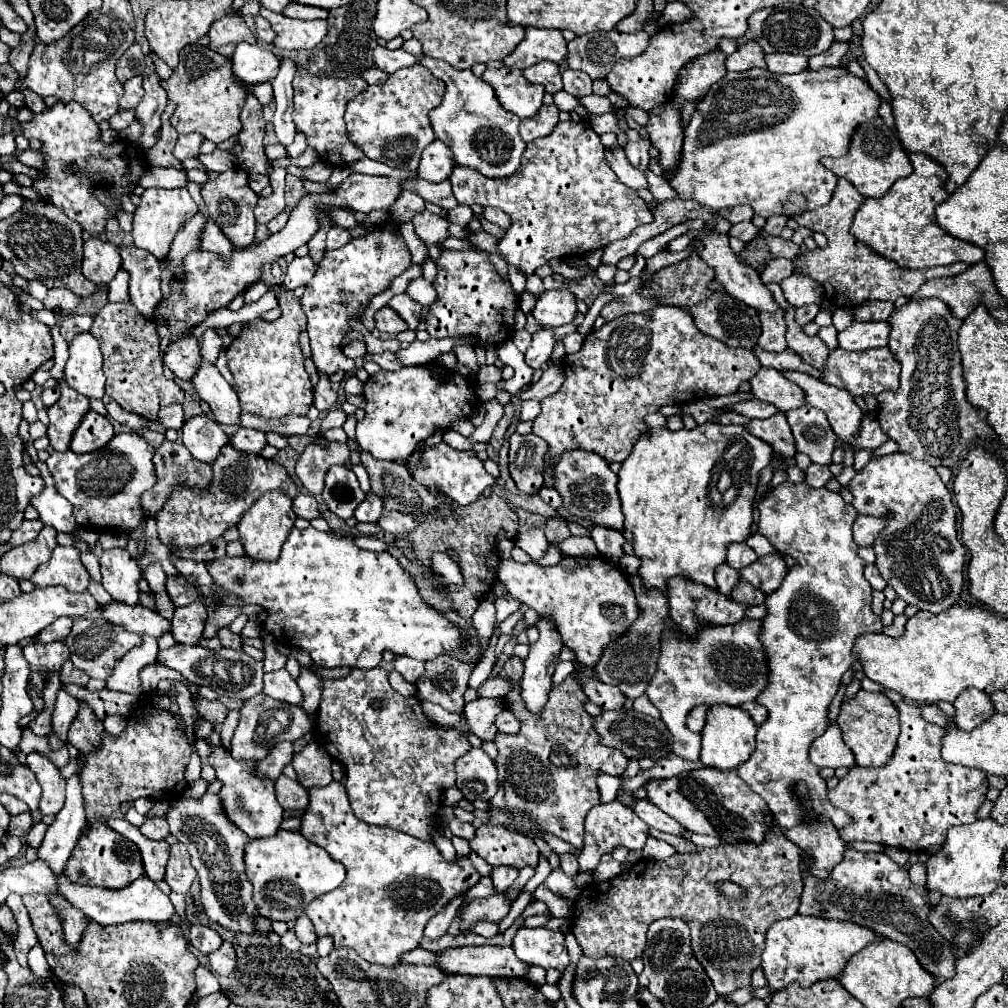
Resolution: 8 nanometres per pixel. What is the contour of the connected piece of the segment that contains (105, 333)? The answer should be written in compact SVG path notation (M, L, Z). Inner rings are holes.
M107 303L93 317L91 331L101 343L103 373L107 377L105 391L125 411L155 421L161 407L169 403L183 403L183 389L163 375L163 361L159 357L159 335L153 319L145 319L145 315L141 315L131 303Z

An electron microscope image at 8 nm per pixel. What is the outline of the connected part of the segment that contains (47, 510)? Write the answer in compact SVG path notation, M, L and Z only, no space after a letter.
M45 462L34 463L40 470L40 476L45 481L45 487L41 491L41 495L35 495L29 499L29 505L33 505L39 513L39 519L49 525L55 527L59 533L73 533L77 535L77 525L75 525L75 517L73 517L73 507L69 501L63 499L63 495L57 493L55 489L55 481L47 469Z

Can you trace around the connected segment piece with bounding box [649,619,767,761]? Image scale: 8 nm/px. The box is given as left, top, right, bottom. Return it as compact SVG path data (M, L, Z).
M743 619L733 627L717 627L717 631L701 631L697 643L681 643L669 635L669 627L663 635L661 655L657 661L657 673L649 683L649 699L661 711L661 719L673 735L673 753L697 761L701 739L689 731L685 719L695 705L743 705L755 701L767 683L767 663L761 643L757 639L761 631L759 621Z

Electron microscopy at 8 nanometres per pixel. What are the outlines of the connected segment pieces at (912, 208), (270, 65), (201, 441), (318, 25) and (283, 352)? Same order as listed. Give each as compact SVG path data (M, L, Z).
M909 153L909 159L913 165L913 173L909 177L897 179L895 185L881 199L865 199L855 213L851 235L881 257L895 261L899 267L907 269L929 269L935 265L951 265L957 261L973 265L977 261L983 261L983 249L947 235L935 223L935 207L943 199L947 199L943 189L947 171L937 161L921 153Z
M239 43L231 55L233 75L245 85L257 85L273 81L279 71L279 59L259 45Z
M197 415L185 421L181 427L181 439L193 459L211 465L221 453L221 447L227 445L229 437L217 423L213 423L213 419L207 415Z
M261 8L259 11L261 17L265 17L273 31L277 33L273 45L293 51L293 49L313 49L321 43L321 39L325 37L327 31L327 21L319 19L319 21L301 21L301 19L289 19L281 13L273 13L273 11L265 11Z
M281 293L279 307L283 313L277 321L247 323L227 349L227 367L235 377L241 409L265 419L285 417L289 413L305 415L313 405L313 385L303 367L303 353L299 347L299 333L305 329L305 313L293 293Z

